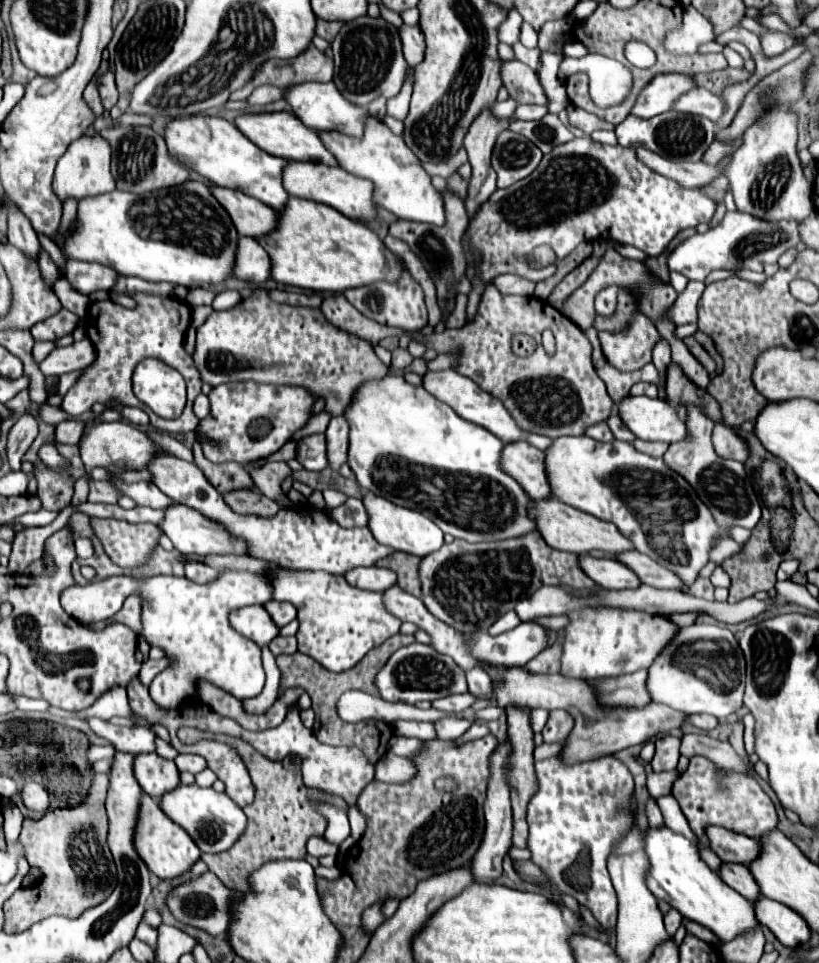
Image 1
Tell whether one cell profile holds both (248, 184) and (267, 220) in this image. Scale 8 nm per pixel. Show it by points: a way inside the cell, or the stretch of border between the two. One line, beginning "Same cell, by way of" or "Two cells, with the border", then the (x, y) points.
Two cells, with the border (209, 184), (240, 190), (243, 194), (252, 196), (263, 202), (263, 204), (273, 207), (273, 210), (276, 210), (278, 213)

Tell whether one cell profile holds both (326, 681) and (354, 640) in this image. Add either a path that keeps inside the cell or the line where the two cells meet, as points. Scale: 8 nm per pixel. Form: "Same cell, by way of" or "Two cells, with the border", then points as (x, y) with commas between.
Two cells, with the border (310, 657), (314, 658), (321, 666), (324, 666), (331, 672), (344, 672), (356, 666), (373, 648), (377, 648), (377, 646), (382, 644)

